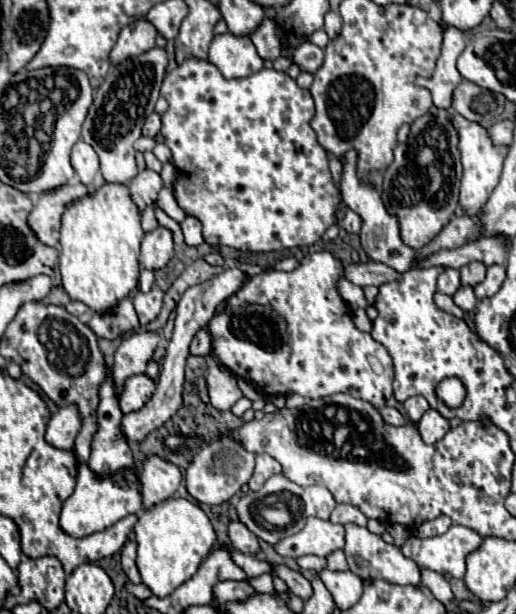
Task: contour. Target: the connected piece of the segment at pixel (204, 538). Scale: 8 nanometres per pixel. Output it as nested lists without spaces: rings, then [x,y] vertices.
[[[170,498],[150,510],[142,510],[134,526],[134,540],[138,544],[136,566],[142,582],[158,598],[170,596],[180,584],[192,578],[216,544],[214,528],[208,516],[196,502],[186,498]]]

